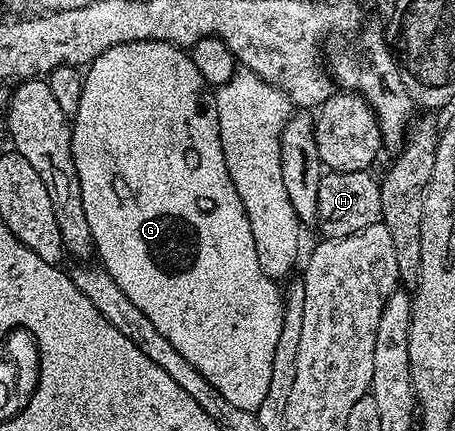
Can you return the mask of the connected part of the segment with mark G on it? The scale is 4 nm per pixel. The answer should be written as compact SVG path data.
M137 41L117 45L101 53L85 70L82 78L80 107L78 114L72 119L70 134L72 135L72 159L76 163L76 175L80 175L80 195L84 199L84 215L88 219L88 227L92 230L94 251L101 268L106 269L108 275L112 275L112 279L116 279L116 287L120 287L120 291L124 291L124 295L128 295L128 299L132 299L132 303L136 303L136 307L144 311L144 315L148 315L152 327L156 327L156 331L160 331L160 335L164 335L164 339L168 339L168 343L172 343L172 347L176 347L176 351L180 351L180 355L184 355L184 359L188 359L188 363L192 363L192 367L196 367L196 371L200 371L200 375L204 375L204 379L208 379L208 383L212 383L212 387L216 387L216 391L220 391L220 395L224 395L224 399L232 403L232 407L240 407L249 413L258 410L271 382L272 359L275 358L276 341L280 336L281 323L284 319L283 290L275 278L264 275L264 271L260 271L260 255L256 255L256 239L252 239L252 223L248 223L248 211L244 211L244 203L240 203L240 195L236 195L236 183L232 183L232 175L228 175L228 163L224 159L224 151L220 143L220 123L214 106L214 93L211 86L206 84L204 75L196 71L196 63L192 63L189 52L167 41Z

